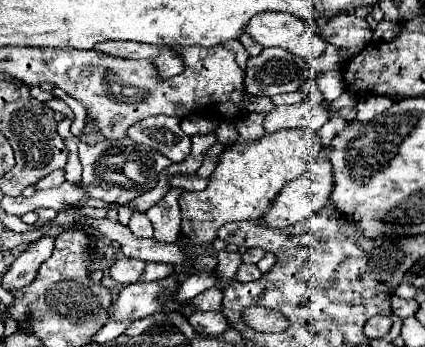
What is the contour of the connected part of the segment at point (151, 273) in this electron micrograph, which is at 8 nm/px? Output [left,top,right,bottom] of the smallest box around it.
[142,262,174,280]

